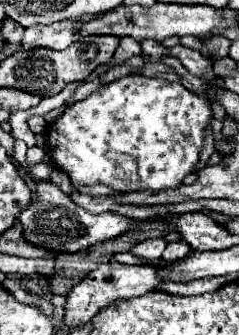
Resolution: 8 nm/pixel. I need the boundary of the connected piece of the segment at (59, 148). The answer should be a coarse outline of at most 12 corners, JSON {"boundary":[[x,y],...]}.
{"boundary":[[126,75],[48,129],[82,185],[174,189],[210,101]]}

